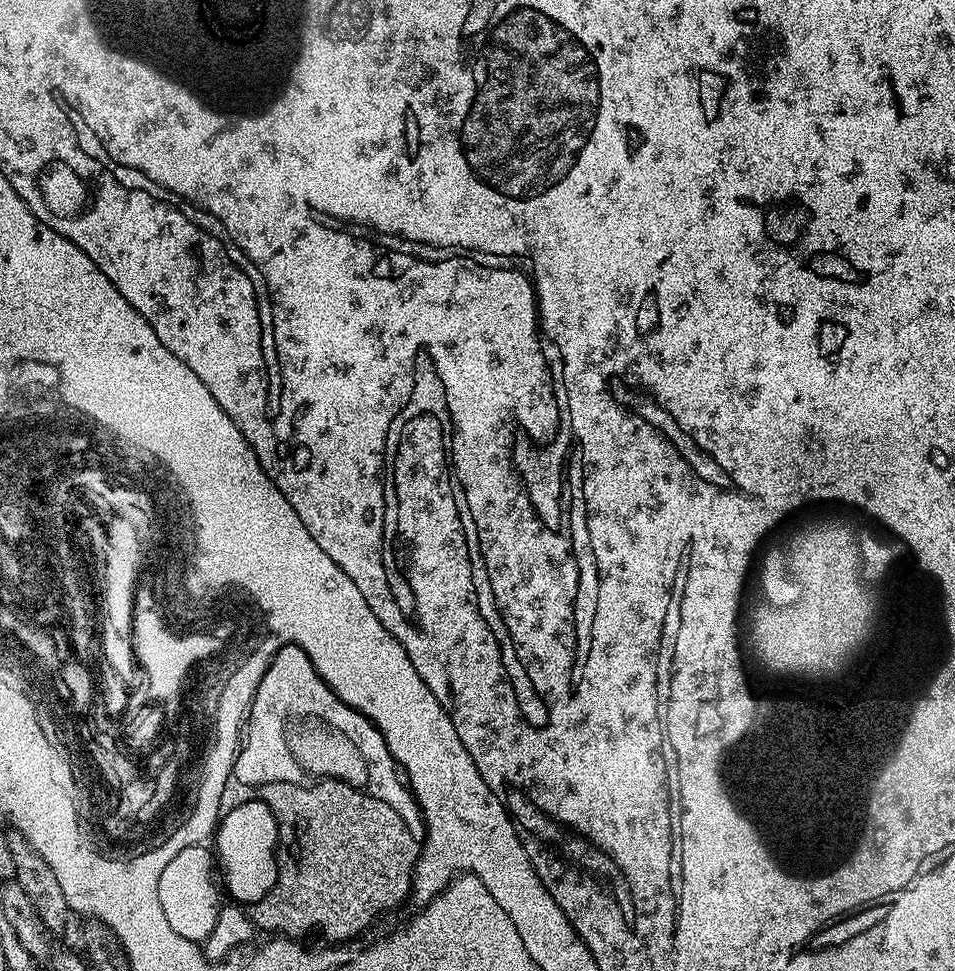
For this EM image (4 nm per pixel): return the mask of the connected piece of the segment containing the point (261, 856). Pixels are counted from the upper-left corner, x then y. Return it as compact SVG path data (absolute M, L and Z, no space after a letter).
M244 804L224 824L224 832L220 832L220 856L224 856L224 872L228 872L228 888L240 900L256 900L256 896L268 892L268 884L276 876L276 868L272 868L272 840L276 840L276 828L272 828L272 816L268 816L264 804Z

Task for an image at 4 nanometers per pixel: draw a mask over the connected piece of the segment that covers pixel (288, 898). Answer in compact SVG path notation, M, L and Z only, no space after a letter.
M320 784L320 788L308 788L308 792L300 792L300 788L272 788L272 792L268 792L268 800L272 800L272 808L276 808L276 816L280 816L280 832L284 832L284 876L280 876L280 884L276 884L276 892L272 892L272 896L268 896L268 900L264 900L264 904L260 904L260 908L256 908L256 913L251 916L252 923L261 933L268 932L264 934L279 934L284 938L304 938L300 936L308 936L311 932L328 936L333 932L333 937L337 941L344 936L353 936L356 929L370 926L373 914L388 909L388 904L396 904L396 899L404 896L406 881L414 875L416 868L422 868L422 864L428 860L428 854L438 834L438 832L424 830L422 858L418 858L418 862L415 863L412 861L412 856L416 856L416 844L412 844L412 836L404 832L404 824L396 820L396 812L388 812L384 804L376 804L376 800L368 800L368 796L360 796L360 792L352 792L352 788L344 788L344 784Z

